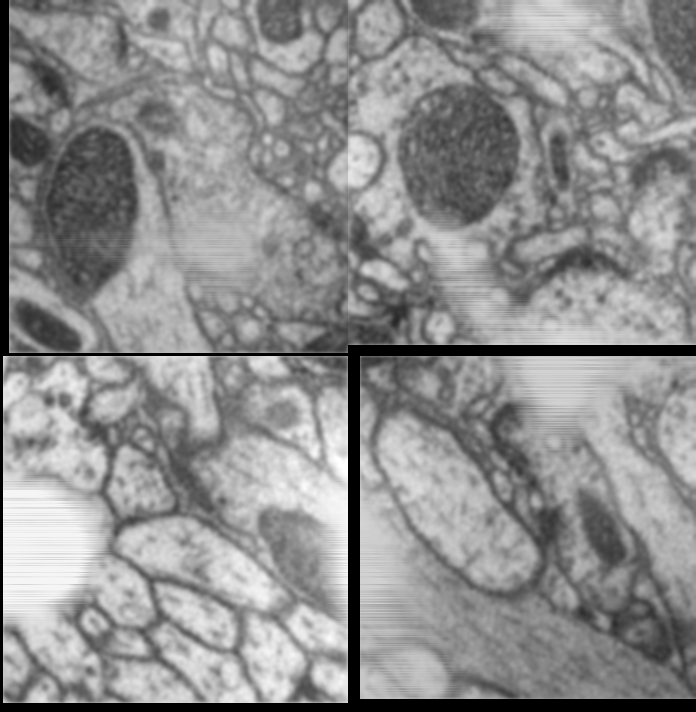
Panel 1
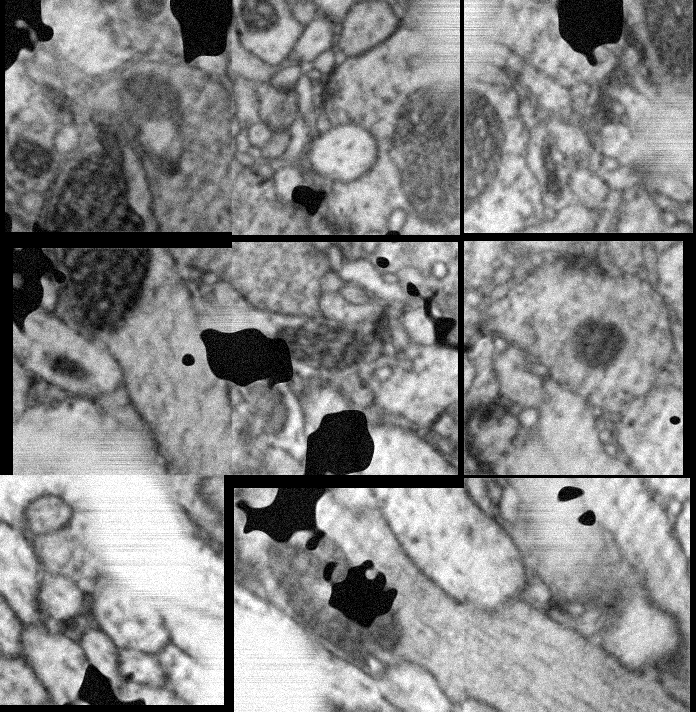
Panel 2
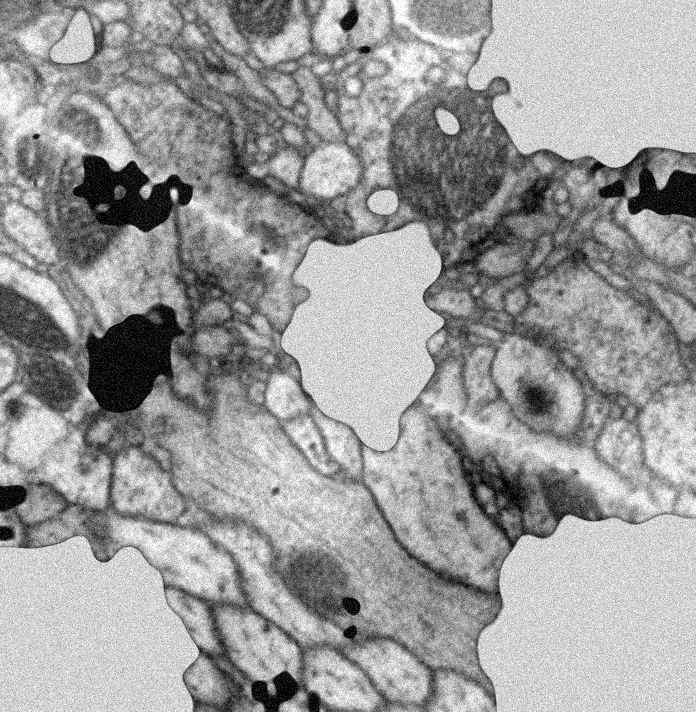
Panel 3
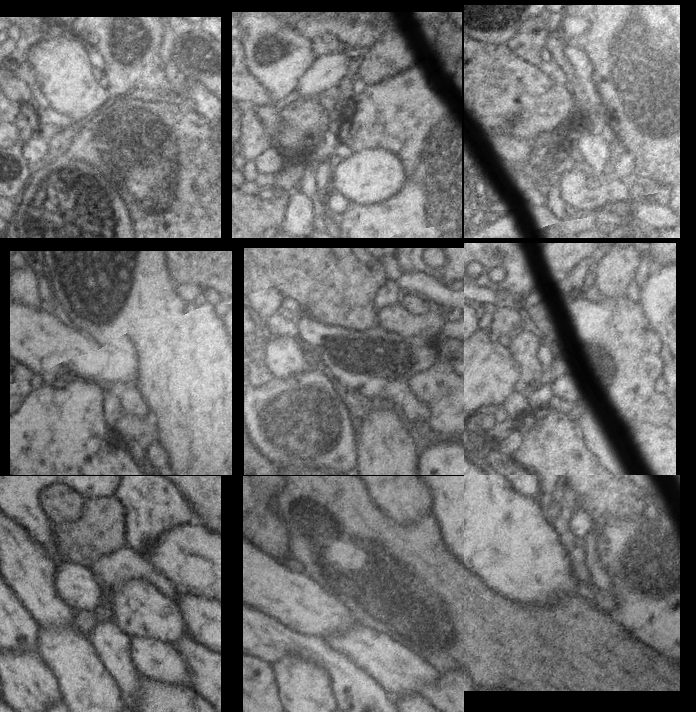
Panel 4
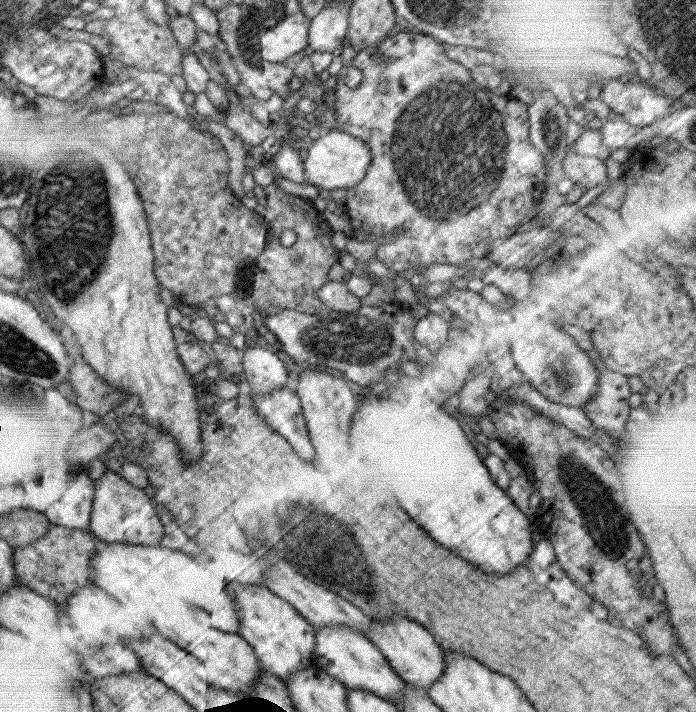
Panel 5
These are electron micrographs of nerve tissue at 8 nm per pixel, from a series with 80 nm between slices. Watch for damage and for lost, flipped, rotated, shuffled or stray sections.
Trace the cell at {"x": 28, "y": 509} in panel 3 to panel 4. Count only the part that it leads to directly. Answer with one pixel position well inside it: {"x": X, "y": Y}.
{"x": 62, "y": 503}

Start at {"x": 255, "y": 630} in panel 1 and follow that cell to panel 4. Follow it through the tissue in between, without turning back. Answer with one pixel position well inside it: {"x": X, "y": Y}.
{"x": 305, "y": 688}

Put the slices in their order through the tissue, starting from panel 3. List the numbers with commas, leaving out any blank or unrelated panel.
3, 5, 1, 2, 4

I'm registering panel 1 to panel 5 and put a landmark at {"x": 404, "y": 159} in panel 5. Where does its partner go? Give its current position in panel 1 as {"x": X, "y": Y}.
{"x": 413, "y": 160}

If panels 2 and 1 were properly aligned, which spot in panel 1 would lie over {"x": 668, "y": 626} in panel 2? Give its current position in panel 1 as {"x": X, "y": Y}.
{"x": 695, "y": 626}

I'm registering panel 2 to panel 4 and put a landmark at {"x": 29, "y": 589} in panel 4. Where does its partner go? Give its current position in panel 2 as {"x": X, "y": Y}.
{"x": 24, "y": 602}

